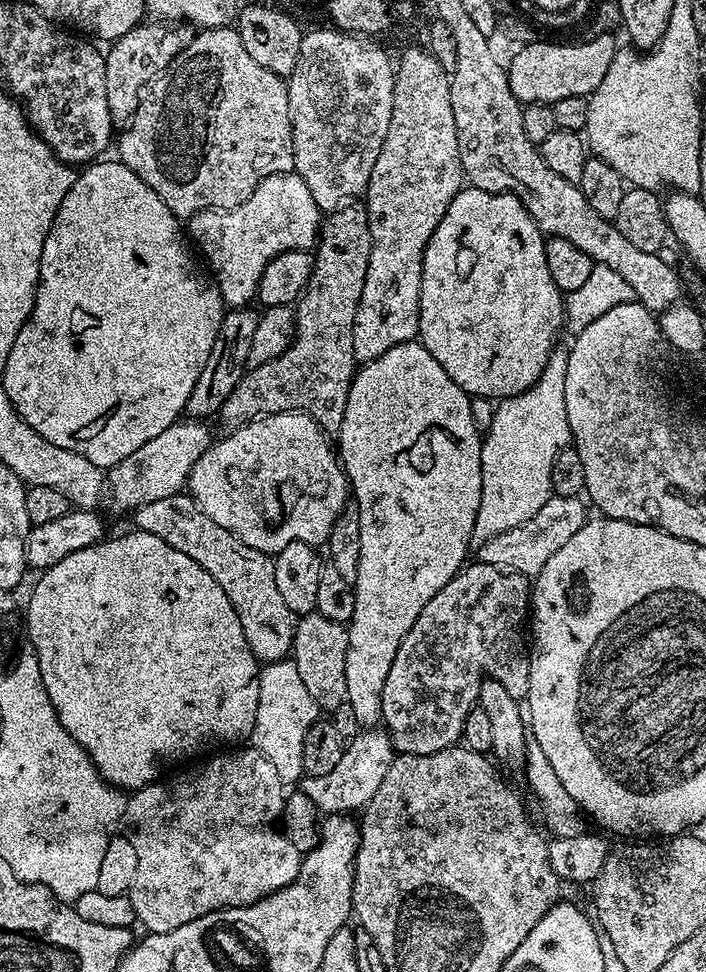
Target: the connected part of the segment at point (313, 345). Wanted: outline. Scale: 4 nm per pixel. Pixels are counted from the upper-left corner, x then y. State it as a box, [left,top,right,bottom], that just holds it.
[218,202,370,434]

